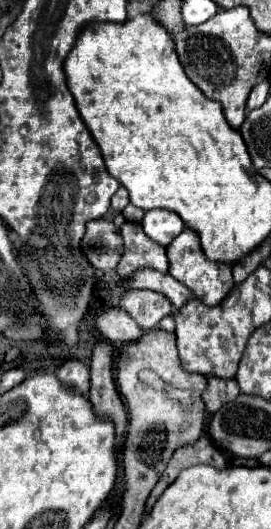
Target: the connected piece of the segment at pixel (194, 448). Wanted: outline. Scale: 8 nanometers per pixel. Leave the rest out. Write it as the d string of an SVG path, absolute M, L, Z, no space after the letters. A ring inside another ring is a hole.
M203 434L197 442L193 444L187 444L187 446L179 446L179 450L175 450L175 454L171 456L169 464L167 464L167 470L161 474L159 482L155 484L155 488L151 490L151 496L147 500L147 508L145 512L149 512L155 504L155 500L163 494L163 490L179 476L181 470L189 468L189 466L195 466L195 464L209 464L213 468L225 468L227 466L227 456L217 448L213 446L211 438L207 434Z

